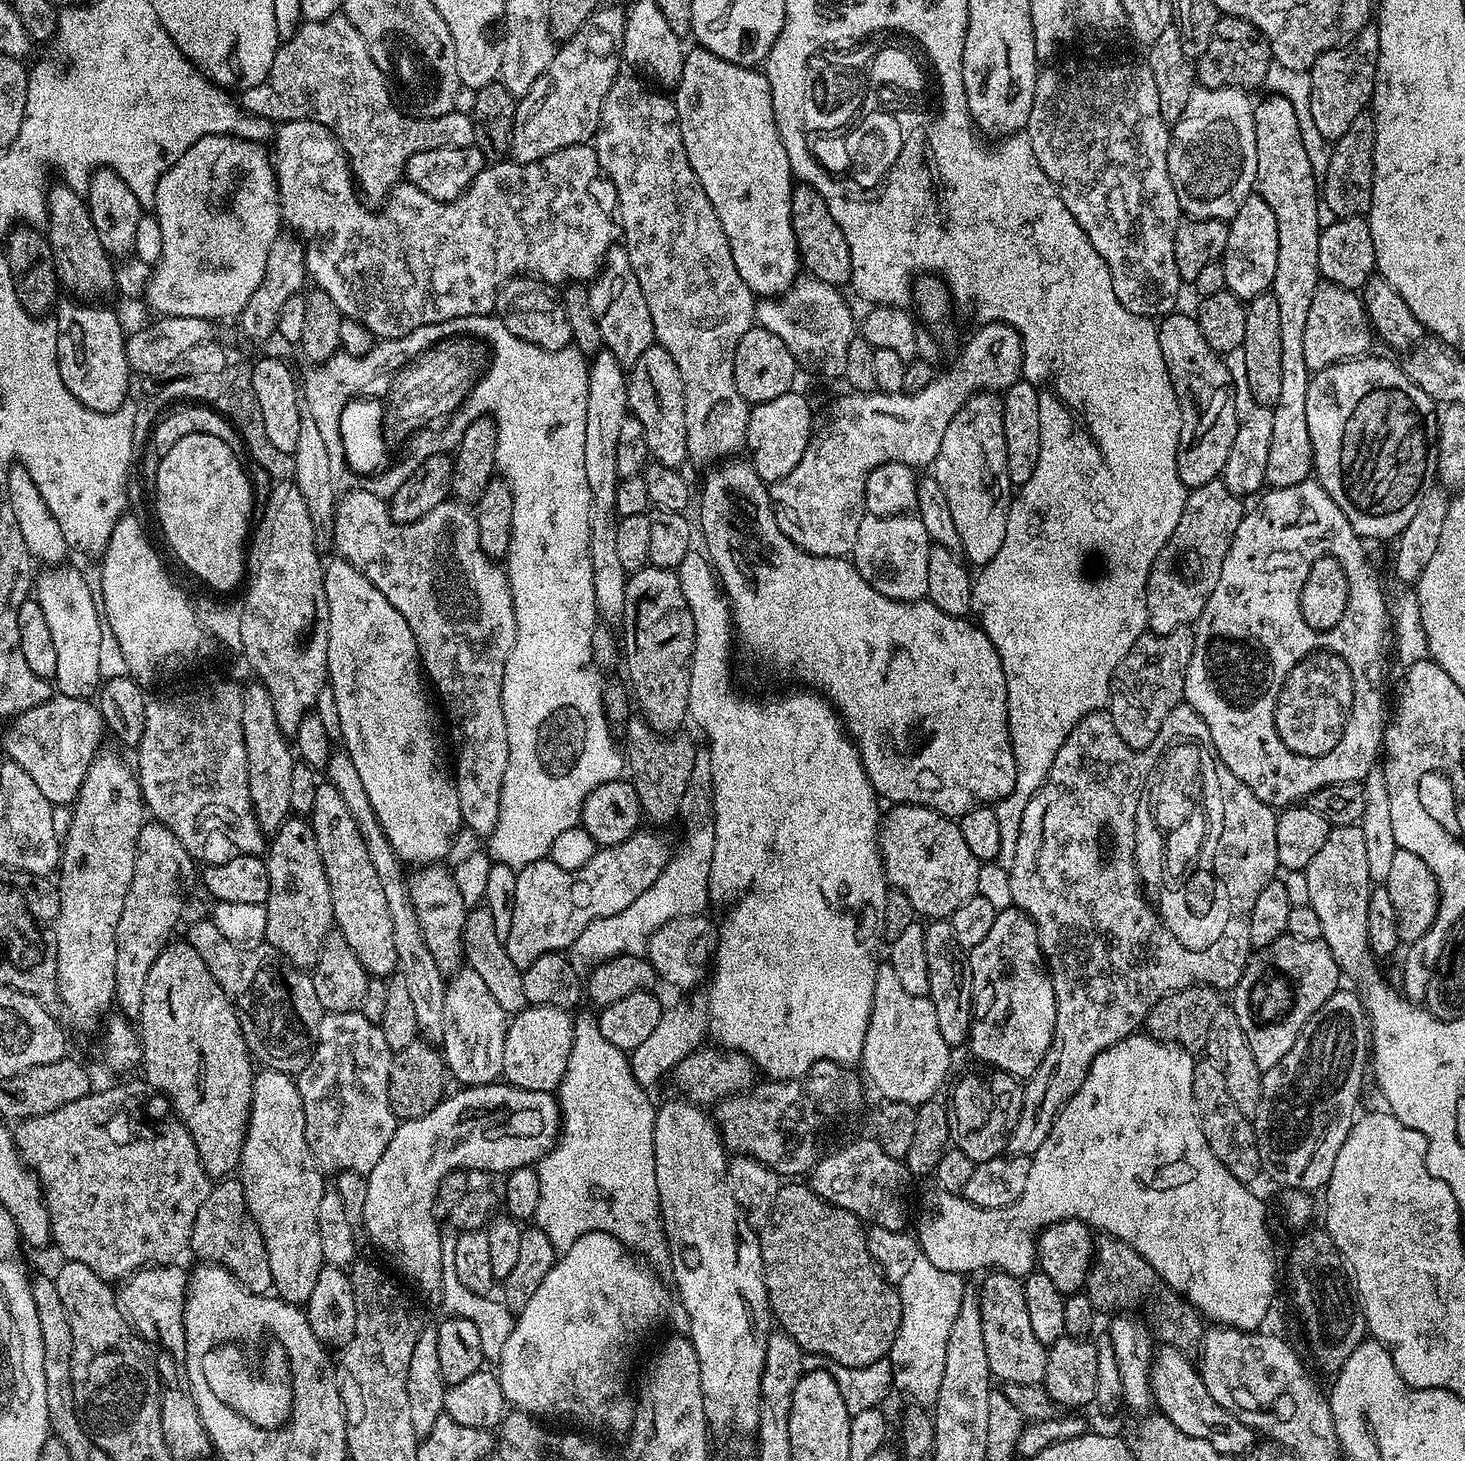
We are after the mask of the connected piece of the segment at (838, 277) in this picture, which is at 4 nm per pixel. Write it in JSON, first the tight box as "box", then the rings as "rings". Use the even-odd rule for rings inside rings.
{"box":[790,183,852,286],"rings":[[[797,183],[792,190],[790,222],[803,271],[814,280],[837,286],[847,285],[852,279],[850,246],[846,246],[846,234],[842,234],[838,222],[834,222],[834,214],[830,214],[826,198],[822,198],[822,194],[818,194],[818,190],[809,184]]]}

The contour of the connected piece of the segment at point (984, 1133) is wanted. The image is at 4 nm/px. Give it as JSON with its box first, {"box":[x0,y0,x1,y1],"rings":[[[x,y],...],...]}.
{"box":[950,1070,1024,1164],"rings":[[[999,1070],[989,1072],[989,1076],[962,1077],[952,1092],[952,1104],[950,1100],[951,1143],[976,1164],[993,1160],[1007,1149],[1024,1101],[1024,1089],[1017,1077]]]}

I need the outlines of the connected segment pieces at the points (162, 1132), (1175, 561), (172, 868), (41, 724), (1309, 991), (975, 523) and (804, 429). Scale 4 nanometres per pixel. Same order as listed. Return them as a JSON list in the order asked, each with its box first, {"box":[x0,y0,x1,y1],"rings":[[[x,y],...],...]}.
[{"box":[14,1084,213,1282],"rings":[[[120,1084],[117,1088],[104,1088],[93,1090],[88,1095],[78,1098],[78,1102],[70,1102],[53,1112],[47,1112],[41,1116],[31,1116],[28,1120],[21,1120],[14,1128],[14,1143],[17,1152],[20,1153],[23,1163],[34,1173],[40,1182],[44,1193],[44,1205],[48,1207],[50,1214],[50,1226],[52,1227],[51,1243],[61,1252],[64,1260],[82,1262],[82,1266],[90,1266],[94,1274],[108,1282],[123,1281],[139,1272],[145,1266],[168,1266],[183,1248],[187,1249],[192,1242],[194,1222],[198,1218],[198,1210],[202,1210],[202,1202],[210,1194],[213,1181],[204,1171],[198,1146],[194,1146],[194,1138],[188,1133],[188,1129],[179,1122],[173,1124],[152,1125],[144,1120],[144,1112],[140,1109],[140,1096],[132,1088]]]},{"box":[1144,478,1246,635],"rings":[[[1220,478],[1189,491],[1188,501],[1182,510],[1182,518],[1178,518],[1178,526],[1174,526],[1174,534],[1170,534],[1166,546],[1162,546],[1158,558],[1152,563],[1148,584],[1144,588],[1148,628],[1155,635],[1170,634],[1179,628],[1195,625],[1210,594],[1214,594],[1214,586],[1218,586],[1218,578],[1222,574],[1222,562],[1230,550],[1230,542],[1244,517],[1246,508],[1245,505],[1240,504],[1243,504],[1241,497],[1230,494],[1230,490],[1226,490],[1223,479]]]},{"box":[115,822,198,972],"rings":[[[145,822],[140,825],[138,842],[136,843],[136,861],[134,862],[134,878],[130,882],[130,890],[126,894],[126,906],[122,906],[122,918],[118,918],[118,934],[116,935],[116,949],[118,950],[115,972],[150,972],[154,962],[169,943],[172,931],[184,912],[184,895],[192,884],[192,879],[198,876],[197,861],[178,842],[175,834],[159,822]]]},{"box":[4,694,106,806],"rings":[[[56,694],[45,704],[34,706],[16,717],[7,725],[6,731],[4,748],[8,751],[7,759],[22,766],[22,770],[34,778],[38,790],[46,794],[52,805],[68,806],[80,794],[84,776],[94,759],[92,751],[106,736],[106,725],[95,703]]]},{"box":[1230,934,1342,1070],"rings":[[[1287,934],[1279,936],[1270,946],[1253,951],[1248,958],[1244,974],[1231,993],[1230,1007],[1238,1014],[1238,1022],[1248,1039],[1250,1052],[1254,1054],[1254,1062],[1258,1062],[1261,1070],[1278,1066],[1286,1054],[1290,1054],[1290,1046],[1298,1042],[1298,1034],[1310,1022],[1310,1018],[1341,987],[1342,973],[1334,954],[1324,944],[1323,939],[1303,940]]]},{"box":[934,390,1014,566],"rings":[[[980,390],[968,397],[961,405],[960,409],[954,414],[950,423],[946,426],[946,434],[942,434],[942,446],[936,455],[934,465],[934,475],[938,486],[942,486],[942,494],[946,494],[946,503],[950,506],[950,514],[954,518],[954,527],[958,529],[958,538],[962,542],[962,556],[969,565],[982,566],[986,562],[990,562],[990,558],[994,558],[994,554],[998,554],[998,550],[1002,547],[1002,538],[1006,538],[1006,522],[1008,521],[1008,508],[1012,504],[1014,495],[1014,485],[1010,482],[1010,474],[1006,466],[1006,438],[1004,437],[1004,427],[1002,426],[1002,414],[1004,413],[1004,405],[999,395],[993,394],[988,390]]]},{"box":[747,390,814,486],"rings":[[[793,390],[774,398],[770,402],[755,405],[748,414],[747,455],[753,470],[764,483],[771,486],[777,480],[786,478],[798,462],[802,462],[802,454],[806,454],[806,446],[812,437],[812,421],[814,408],[808,405],[804,396]]]}]

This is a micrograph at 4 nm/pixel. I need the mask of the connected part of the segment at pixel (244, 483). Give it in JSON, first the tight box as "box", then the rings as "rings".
{"box":[155,432,253,592],"rings":[[[195,432],[194,434],[186,434],[186,438],[178,438],[178,442],[174,442],[174,446],[170,446],[169,452],[166,453],[155,465],[156,468],[156,520],[160,523],[160,532],[164,535],[166,543],[172,547],[172,552],[201,580],[204,584],[209,584],[212,588],[217,588],[220,592],[228,592],[231,588],[236,588],[240,584],[240,579],[244,576],[244,539],[248,536],[248,520],[253,519],[252,515],[252,495],[253,481],[248,480],[248,476],[244,473],[244,468],[240,465],[237,449],[232,448],[226,442],[222,442],[222,438],[214,438],[214,434],[202,434]]]}

